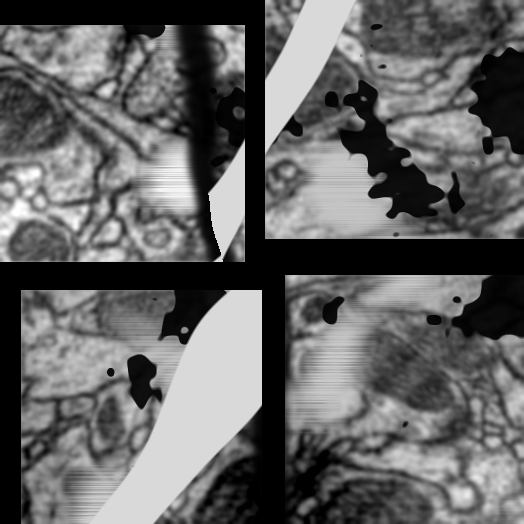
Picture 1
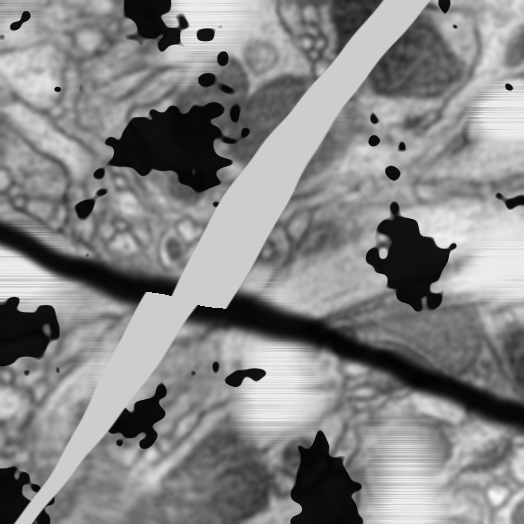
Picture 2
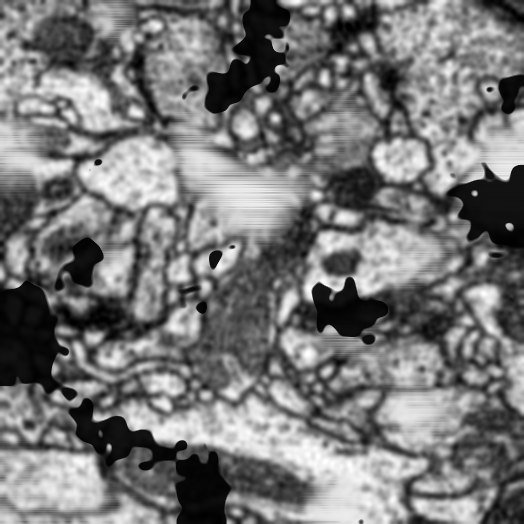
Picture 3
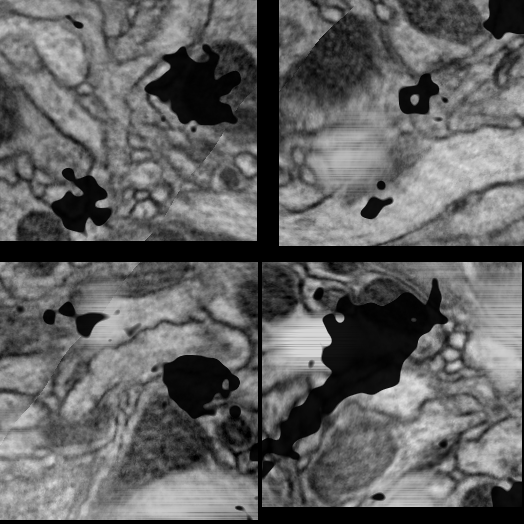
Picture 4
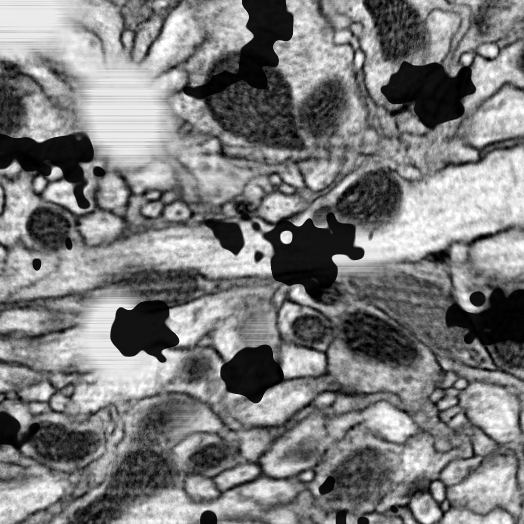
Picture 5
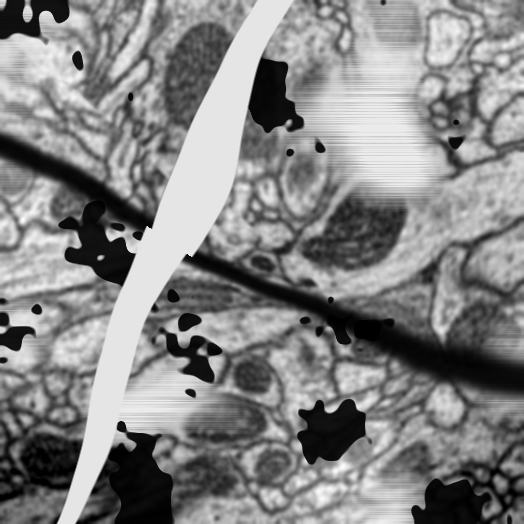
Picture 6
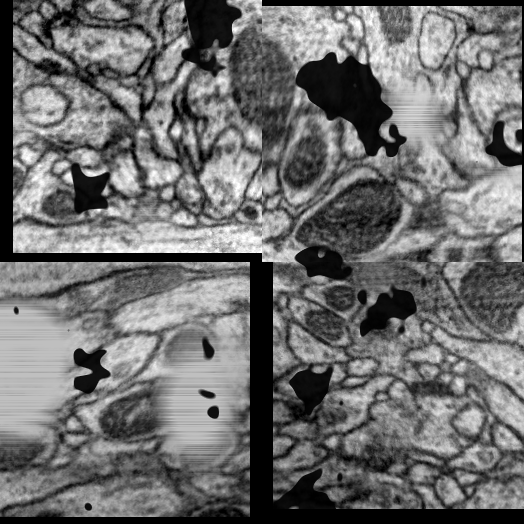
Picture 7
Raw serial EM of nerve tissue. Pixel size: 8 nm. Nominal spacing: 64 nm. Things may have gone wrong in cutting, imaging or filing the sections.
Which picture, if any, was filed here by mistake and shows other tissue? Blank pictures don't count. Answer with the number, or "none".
3

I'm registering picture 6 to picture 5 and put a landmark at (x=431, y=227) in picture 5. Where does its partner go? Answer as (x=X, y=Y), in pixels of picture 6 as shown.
(x=431, y=239)

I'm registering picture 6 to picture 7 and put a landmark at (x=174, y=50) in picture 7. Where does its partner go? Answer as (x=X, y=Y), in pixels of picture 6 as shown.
(x=120, y=63)

